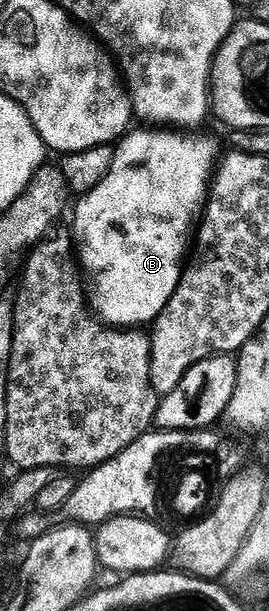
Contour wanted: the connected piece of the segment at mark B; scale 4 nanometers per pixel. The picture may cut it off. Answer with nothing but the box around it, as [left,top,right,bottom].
[71,128,219,328]

